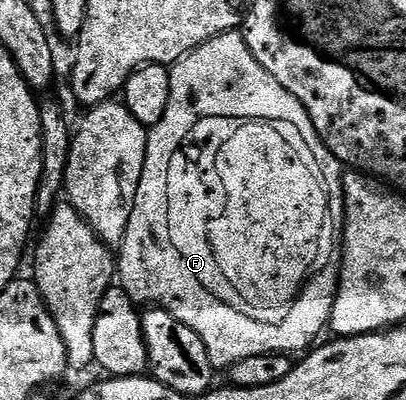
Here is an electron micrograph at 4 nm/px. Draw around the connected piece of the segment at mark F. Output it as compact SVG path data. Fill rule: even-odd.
M240 33L220 34L218 38L210 38L190 54L184 54L178 62L169 66L171 80L171 96L167 100L167 112L163 112L163 120L148 131L149 143L145 153L145 167L139 184L132 191L133 203L128 207L131 220L127 224L125 239L119 247L119 285L124 288L130 298L138 304L152 304L156 309L171 312L175 320L187 324L199 340L207 348L207 356L211 356L214 367L228 368L239 360L247 360L247 356L260 354L284 354L301 350L305 352L318 341L321 329L329 326L329 317L333 311L333 298L337 295L337 275L339 273L339 246L335 235L345 220L345 203L341 196L340 185L335 184L324 174L325 162L321 159L322 151L305 139L312 131L313 125L299 100L251 56L244 37ZM277 158L287 165L293 166L289 174L277 174ZM241 286L262 286L265 290L274 290L277 294L285 294L288 290L301 290L293 298L293 303L282 314L274 318L256 318L245 310L233 309L233 294L241 290Z

